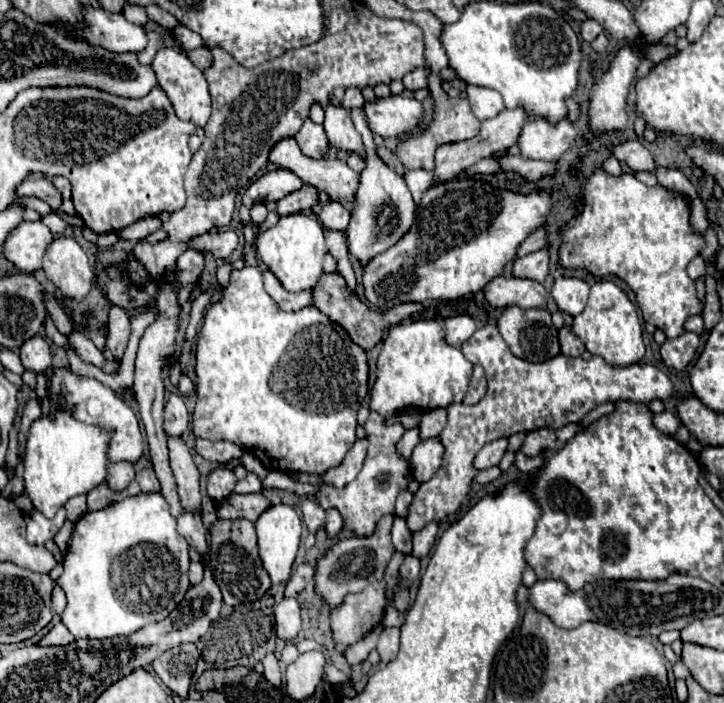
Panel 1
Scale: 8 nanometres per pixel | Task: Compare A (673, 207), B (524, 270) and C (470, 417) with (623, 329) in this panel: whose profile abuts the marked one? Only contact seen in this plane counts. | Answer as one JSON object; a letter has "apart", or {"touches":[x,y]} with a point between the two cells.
{"A":{"touches":[639,313]},"B":"apart","C":{"touches":[614,366]}}

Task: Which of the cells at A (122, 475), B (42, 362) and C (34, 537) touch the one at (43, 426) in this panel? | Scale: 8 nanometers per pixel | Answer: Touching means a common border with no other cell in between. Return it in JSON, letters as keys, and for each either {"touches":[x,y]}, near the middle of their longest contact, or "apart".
{"A":{"touches":[109,471]},"B":"apart","C":{"touches":[46,516]}}

